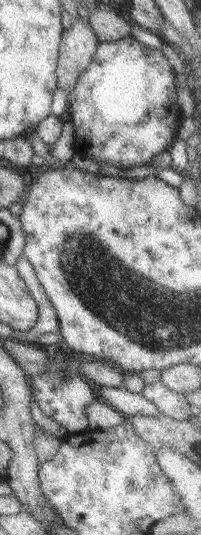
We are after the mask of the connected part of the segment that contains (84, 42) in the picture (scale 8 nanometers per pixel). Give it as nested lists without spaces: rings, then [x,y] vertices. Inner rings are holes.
[[[81,17],[73,21],[71,27],[63,31],[56,69],[58,86],[66,93],[73,91],[77,77],[92,62],[97,45],[99,45],[89,21],[85,22]]]

